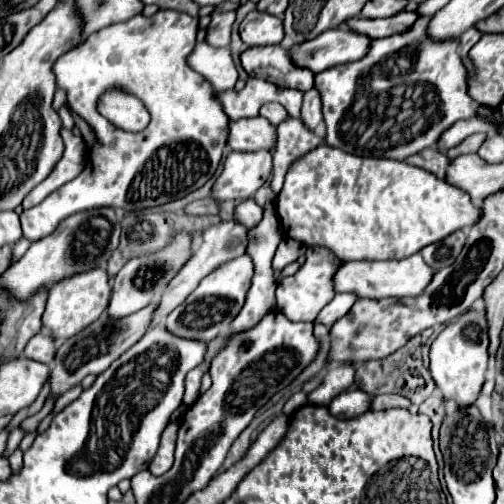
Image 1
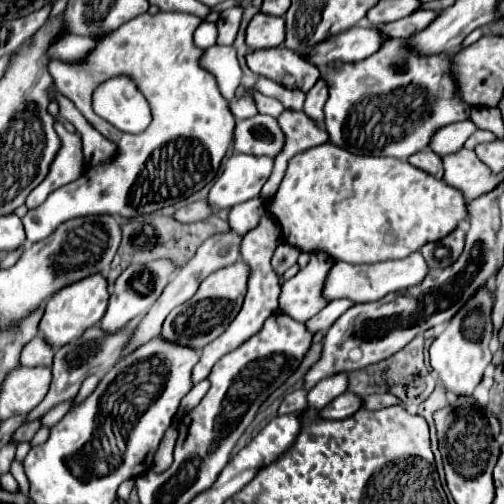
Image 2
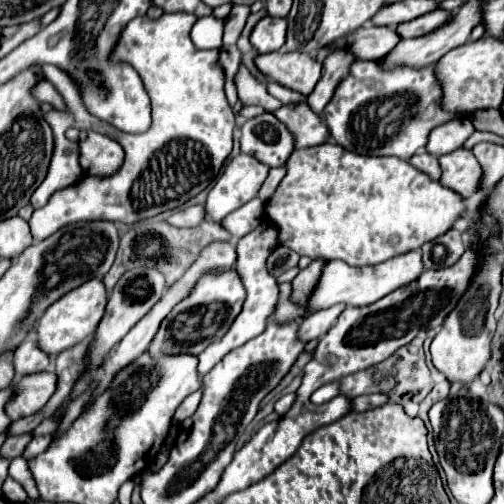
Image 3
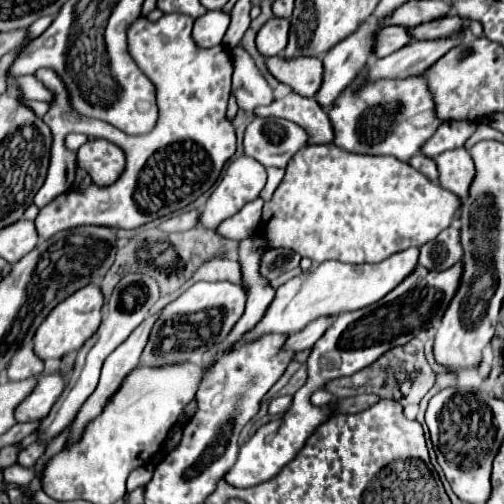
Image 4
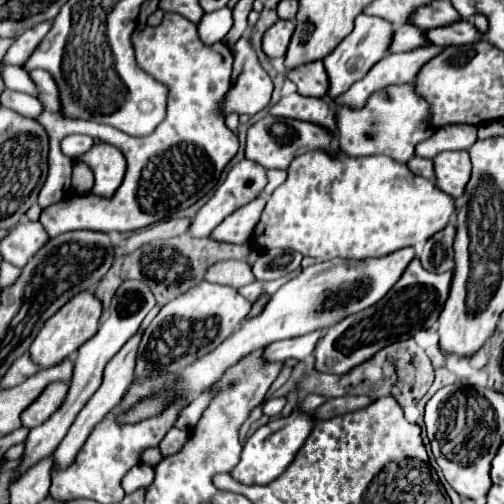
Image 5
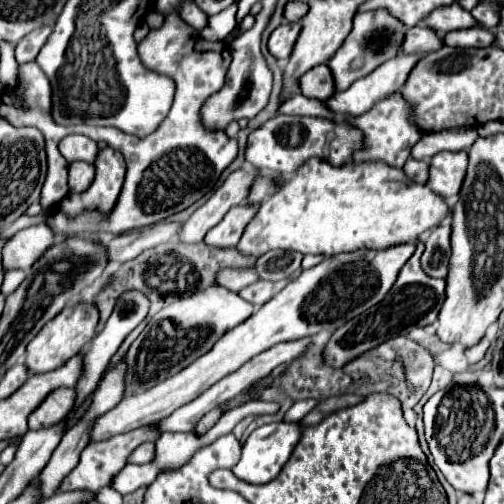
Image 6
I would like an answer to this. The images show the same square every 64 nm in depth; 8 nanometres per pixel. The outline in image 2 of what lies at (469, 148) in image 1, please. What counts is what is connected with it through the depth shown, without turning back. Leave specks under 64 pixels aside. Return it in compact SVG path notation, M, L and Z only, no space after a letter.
M476 130L468 140L466 140L466 144L464 144L464 148L470 148L470 150L474 150L478 144L482 144L482 142L492 142L492 140L498 140L492 132L486 132L486 130Z

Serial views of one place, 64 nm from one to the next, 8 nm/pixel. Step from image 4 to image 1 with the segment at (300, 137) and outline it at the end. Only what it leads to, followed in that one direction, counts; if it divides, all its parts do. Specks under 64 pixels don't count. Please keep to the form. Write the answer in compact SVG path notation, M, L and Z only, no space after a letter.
M264 116L230 122L228 146L232 150L256 152L260 148L266 148L270 152L274 142L276 142L276 128L272 128L272 124L264 120Z

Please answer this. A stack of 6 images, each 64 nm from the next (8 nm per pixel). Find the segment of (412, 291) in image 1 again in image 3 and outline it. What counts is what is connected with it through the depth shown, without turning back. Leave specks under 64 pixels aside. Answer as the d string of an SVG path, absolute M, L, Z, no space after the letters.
M412 250L406 252L404 256L394 256L382 264L376 266L348 266L346 262L340 260L330 260L324 264L322 274L310 294L310 298L306 300L306 304L298 304L296 300L292 300L292 282L284 282L280 284L280 300L270 316L270 320L276 320L276 324L288 324L290 320L302 322L310 312L320 312L324 308L330 308L332 304L346 304L346 306L368 306L374 304L376 300L384 298L386 294L394 292L400 286L410 284L412 280L416 280L420 276L420 272L424 270L422 266L422 254L420 250Z

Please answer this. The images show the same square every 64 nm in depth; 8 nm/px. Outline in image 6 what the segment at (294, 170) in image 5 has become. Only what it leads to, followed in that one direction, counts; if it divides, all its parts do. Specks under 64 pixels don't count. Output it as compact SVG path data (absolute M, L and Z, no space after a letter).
M308 160L296 176L286 182L280 192L272 194L252 218L252 224L244 230L236 250L244 256L260 258L268 250L296 250L302 254L326 254L334 256L340 252L352 252L356 248L388 248L394 244L416 242L426 230L434 228L450 208L446 202L436 196L428 186L420 186L410 182L402 170L390 168L382 162L364 162L354 164L348 162L342 168L330 166L324 160Z

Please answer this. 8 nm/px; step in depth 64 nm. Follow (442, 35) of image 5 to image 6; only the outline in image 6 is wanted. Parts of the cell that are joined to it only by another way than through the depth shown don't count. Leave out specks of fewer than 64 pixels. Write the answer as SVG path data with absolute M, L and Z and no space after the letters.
M470 28L444 34L444 42L456 48L490 48L494 46L494 34L486 28Z

